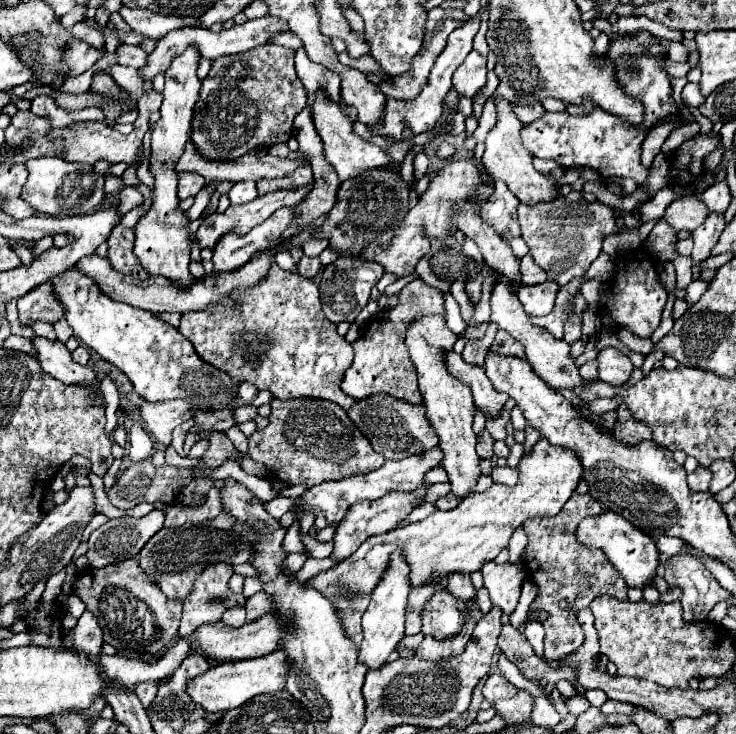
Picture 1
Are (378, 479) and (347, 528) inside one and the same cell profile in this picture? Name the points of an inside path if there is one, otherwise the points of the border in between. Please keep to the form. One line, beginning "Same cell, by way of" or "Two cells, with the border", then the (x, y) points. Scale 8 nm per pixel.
Two cells, with the border (337, 525), (344, 518), (347, 510), (360, 501), (376, 500), (389, 492), (415, 492), (420, 485), (425, 483)

